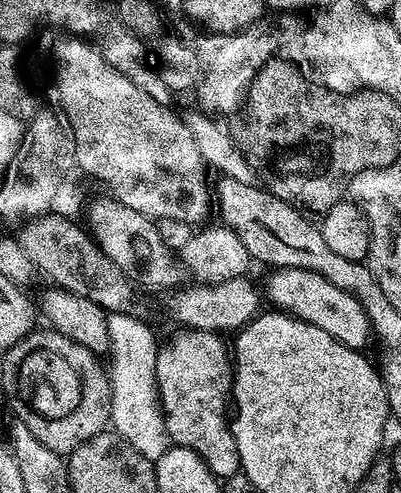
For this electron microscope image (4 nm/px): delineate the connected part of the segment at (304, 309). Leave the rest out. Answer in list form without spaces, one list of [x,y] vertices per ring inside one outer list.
[[[280,267],[274,275],[275,308],[289,313],[296,319],[302,319],[308,325],[316,325],[316,329],[324,329],[328,337],[336,337],[353,351],[365,348],[366,338],[371,338],[370,318],[364,313],[360,301],[355,295],[344,293],[344,289],[336,289],[332,281],[320,277],[320,273],[312,273],[306,267]]]

